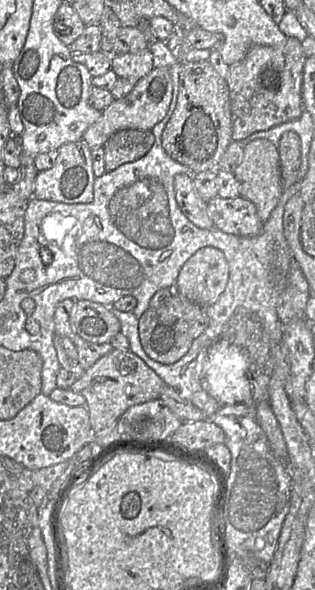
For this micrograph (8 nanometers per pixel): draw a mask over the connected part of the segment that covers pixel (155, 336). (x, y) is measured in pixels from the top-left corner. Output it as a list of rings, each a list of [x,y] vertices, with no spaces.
[[[181,295],[169,298],[156,309],[148,309],[139,317],[139,338],[145,353],[164,365],[174,364],[190,350],[194,339],[190,337],[192,323],[205,314],[205,308]]]

